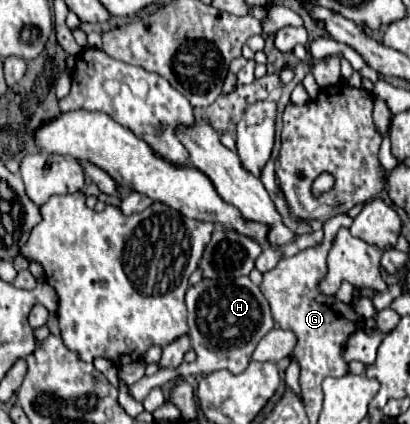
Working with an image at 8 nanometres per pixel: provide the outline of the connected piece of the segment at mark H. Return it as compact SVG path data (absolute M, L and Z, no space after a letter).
M241 276L231 284L221 284L219 280L203 278L199 284L189 286L185 294L187 310L189 310L189 338L197 360L193 364L185 364L175 372L159 370L153 376L143 376L139 382L129 386L129 394L143 402L145 396L153 388L165 386L165 382L173 380L175 376L189 376L189 374L211 374L215 370L229 370L231 374L239 374L247 368L251 352L255 344L273 328L273 318L265 296L261 294L259 286L255 286L249 276Z

